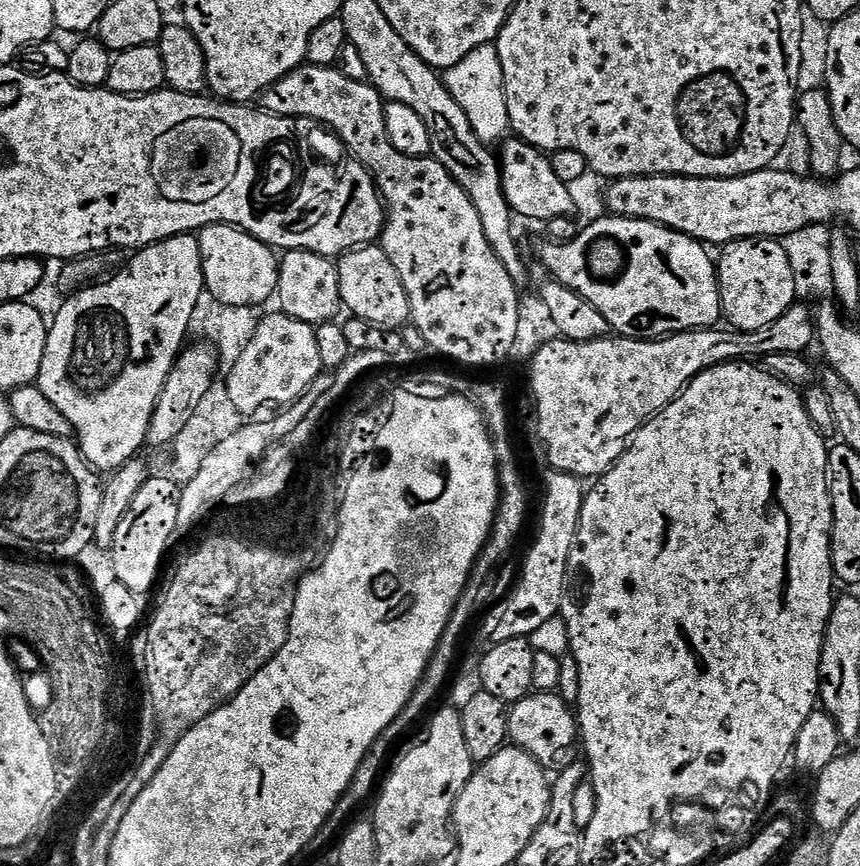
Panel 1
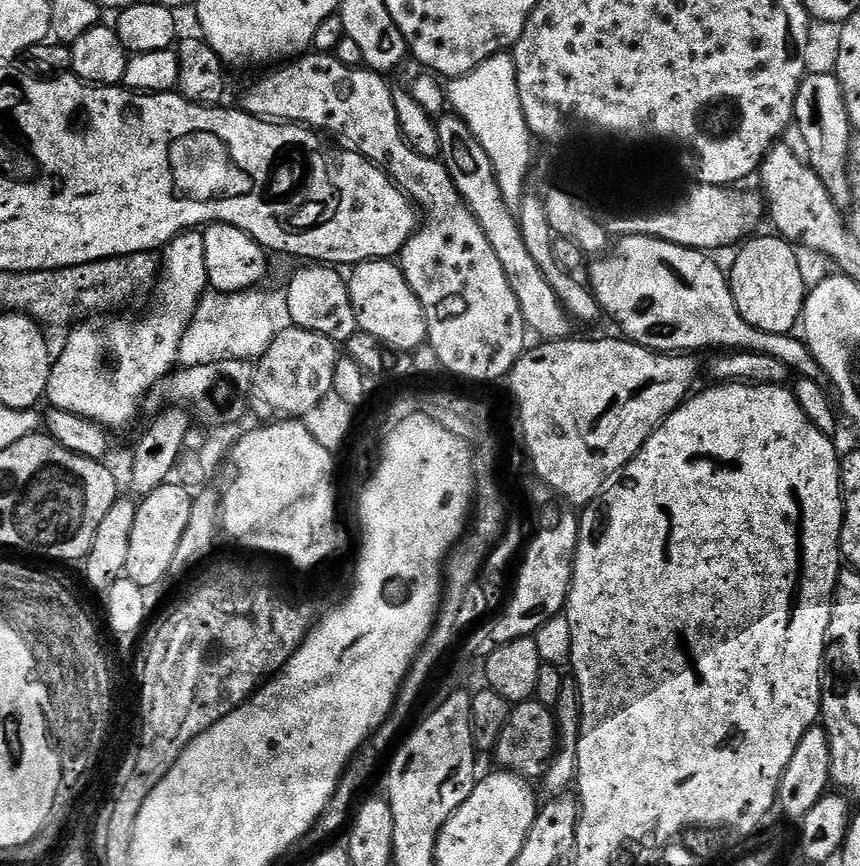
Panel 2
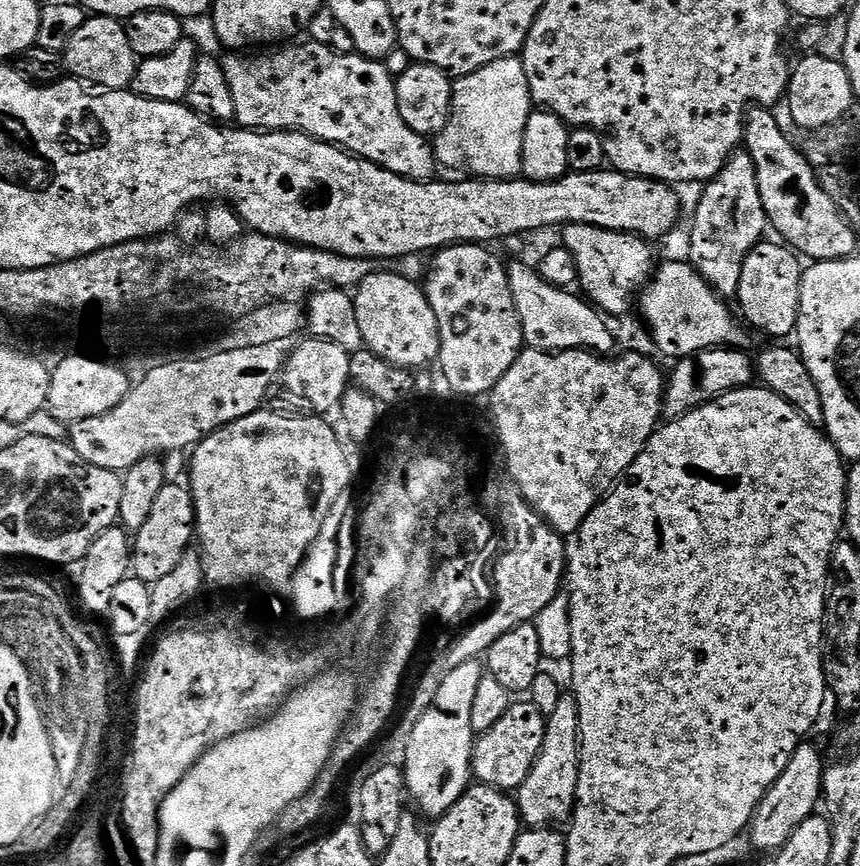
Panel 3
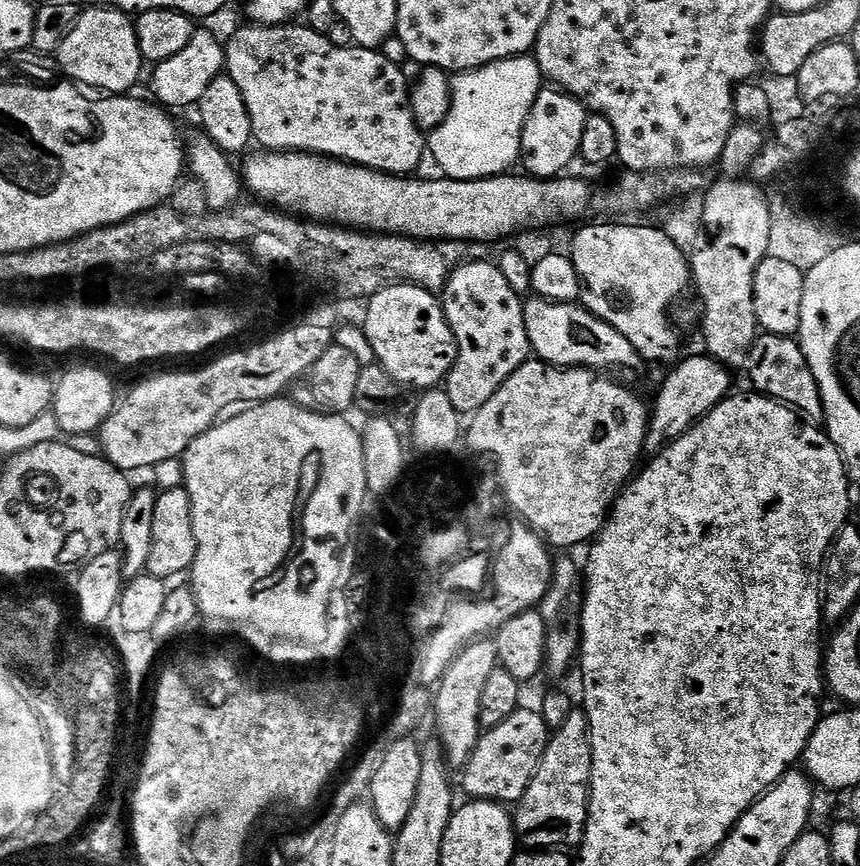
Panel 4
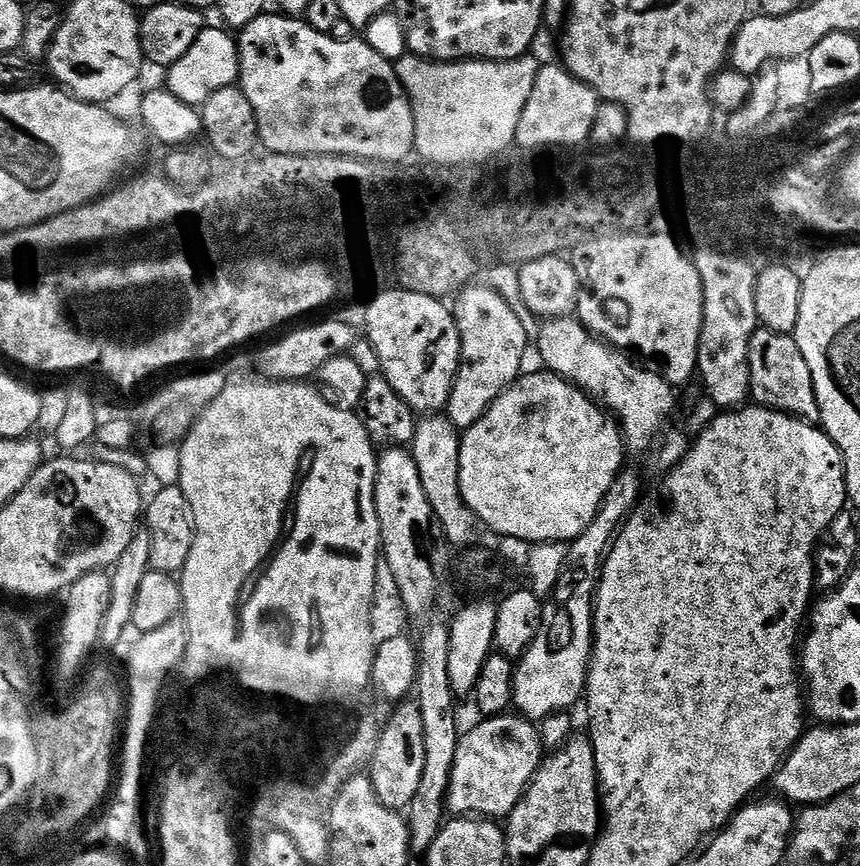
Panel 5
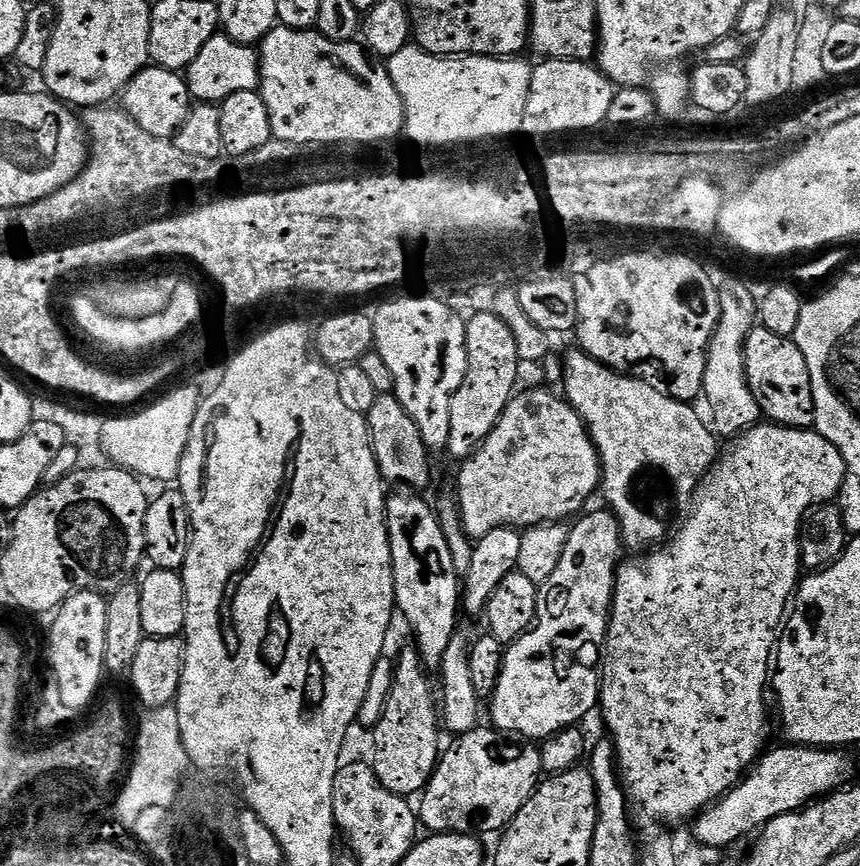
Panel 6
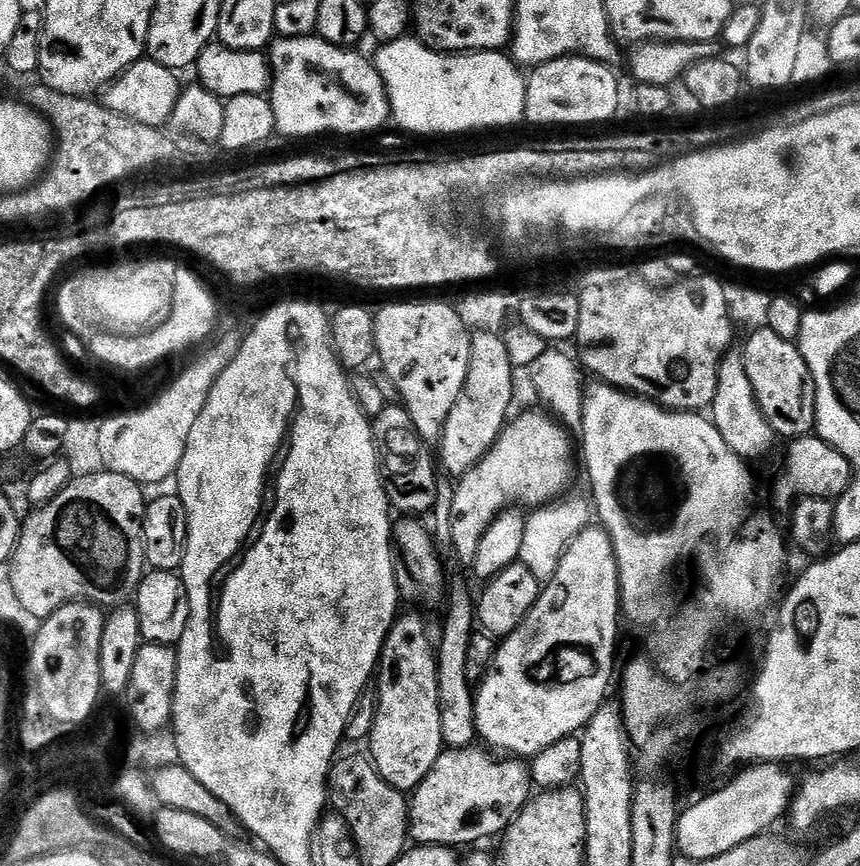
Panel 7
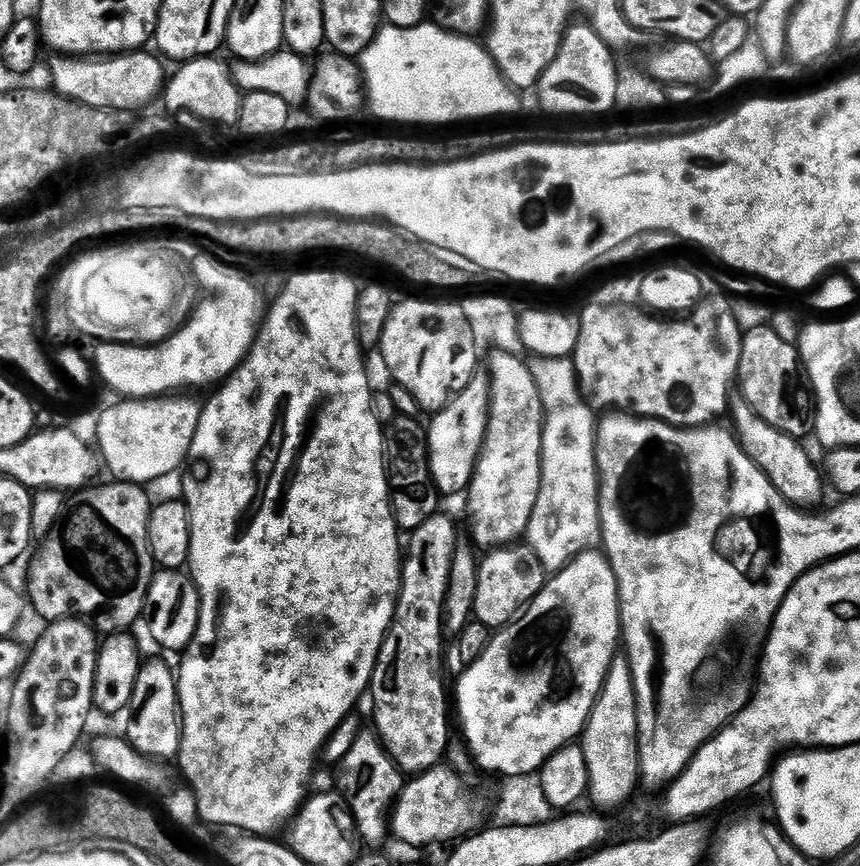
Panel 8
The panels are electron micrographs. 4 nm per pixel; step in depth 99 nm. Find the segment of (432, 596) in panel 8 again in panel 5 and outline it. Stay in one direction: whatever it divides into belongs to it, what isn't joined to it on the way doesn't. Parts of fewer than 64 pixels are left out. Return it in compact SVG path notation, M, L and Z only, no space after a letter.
M400 702L393 707L392 717L378 743L374 760L366 769L371 778L378 802L387 808L407 809L414 794L418 794L418 782L422 782L422 766L426 766L426 740L422 734L422 710L415 702Z

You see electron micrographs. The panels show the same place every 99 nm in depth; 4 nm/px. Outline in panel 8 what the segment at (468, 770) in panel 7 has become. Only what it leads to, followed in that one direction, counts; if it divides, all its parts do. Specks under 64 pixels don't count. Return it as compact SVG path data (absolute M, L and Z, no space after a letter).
M447 766L413 775L405 783L390 813L390 828L394 836L412 848L420 848L423 844L456 842L473 835L485 823L484 808L479 798L467 792L460 782L462 776Z

